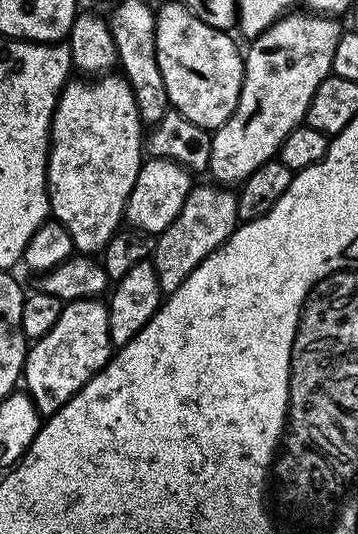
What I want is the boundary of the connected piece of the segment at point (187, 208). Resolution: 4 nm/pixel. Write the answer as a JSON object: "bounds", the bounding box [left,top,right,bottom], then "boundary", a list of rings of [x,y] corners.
{"bounds":[151,184,239,291],"boundary":[[[225,184],[208,185],[194,185],[177,219],[162,234],[156,235],[151,261],[157,270],[162,291],[179,288],[179,284],[183,284],[183,280],[187,280],[187,276],[191,276],[191,272],[199,268],[202,260],[211,256],[215,248],[222,246],[239,225],[236,193]]]}

